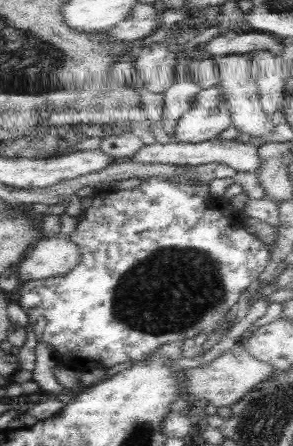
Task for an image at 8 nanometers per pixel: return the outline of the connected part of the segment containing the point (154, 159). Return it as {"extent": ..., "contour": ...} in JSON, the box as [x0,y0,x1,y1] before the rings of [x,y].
{"extent":[127,138,259,173],"contour":[[[216,138],[200,142],[200,143],[176,143],[168,142],[162,144],[155,142],[154,144],[142,146],[136,153],[127,157],[127,161],[133,163],[150,163],[150,164],[170,164],[177,166],[200,166],[210,163],[226,164],[234,170],[234,173],[239,171],[256,171],[259,159],[256,155],[256,143],[242,143],[241,141],[235,142],[234,140],[227,140],[220,142]]]}

